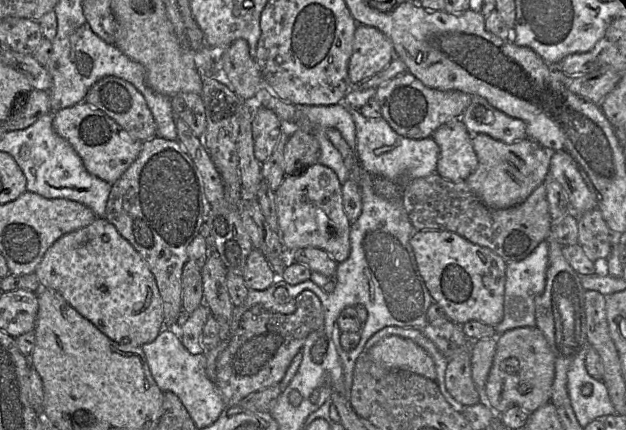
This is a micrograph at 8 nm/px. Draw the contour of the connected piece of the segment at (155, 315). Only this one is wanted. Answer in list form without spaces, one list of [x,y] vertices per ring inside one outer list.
[[[103,217],[56,240],[34,273],[42,288],[59,292],[69,305],[118,344],[142,347],[153,342],[165,328],[163,301],[155,276],[142,256]]]

